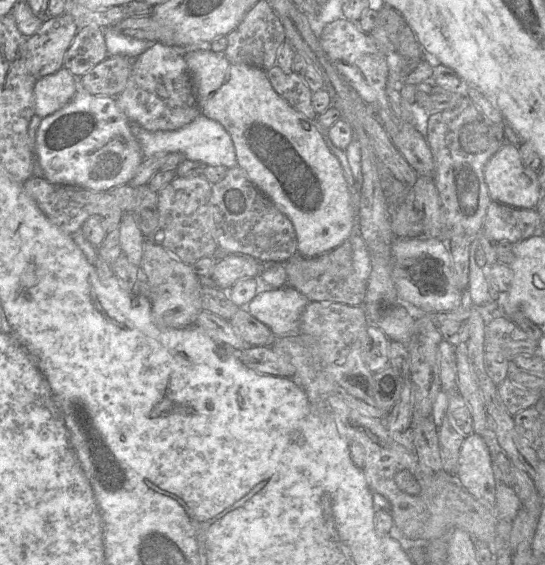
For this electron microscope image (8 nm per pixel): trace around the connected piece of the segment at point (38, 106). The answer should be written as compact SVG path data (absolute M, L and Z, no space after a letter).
M61 67L37 80L34 86L35 115L44 118L68 104L79 89L78 79Z

